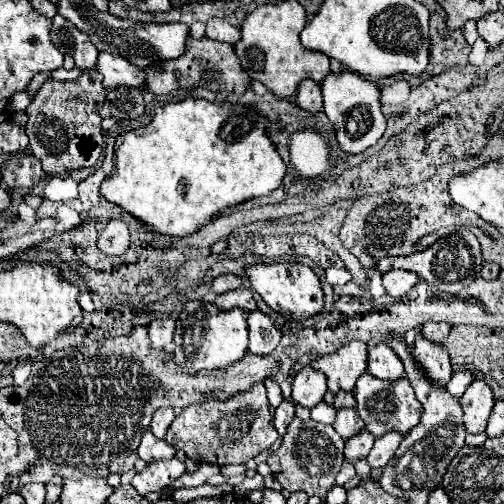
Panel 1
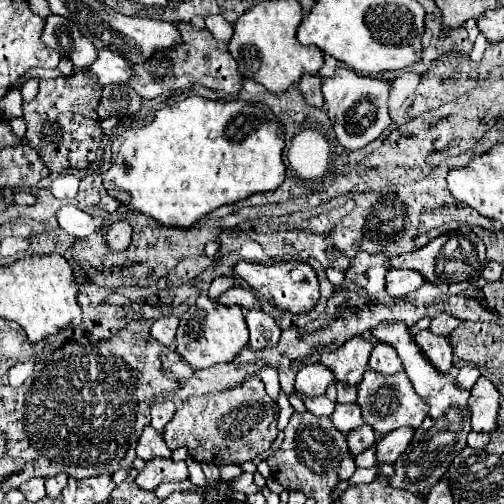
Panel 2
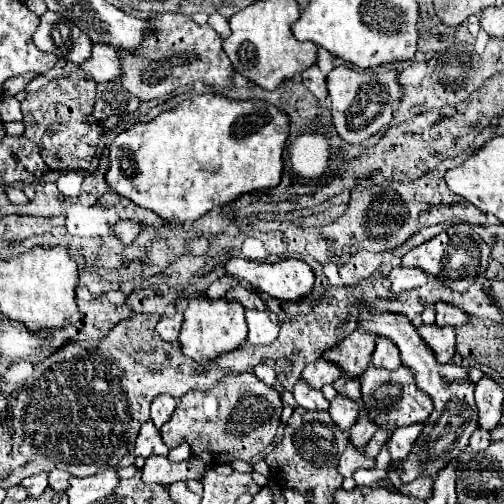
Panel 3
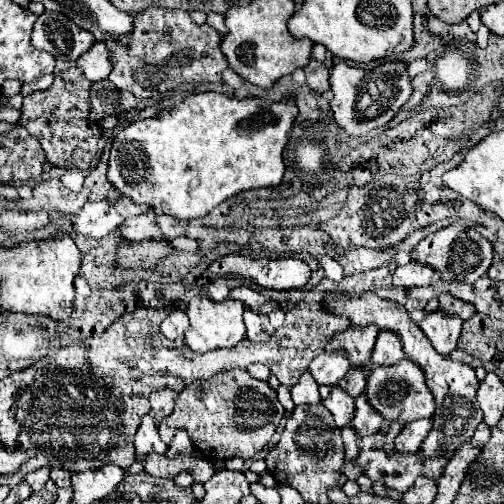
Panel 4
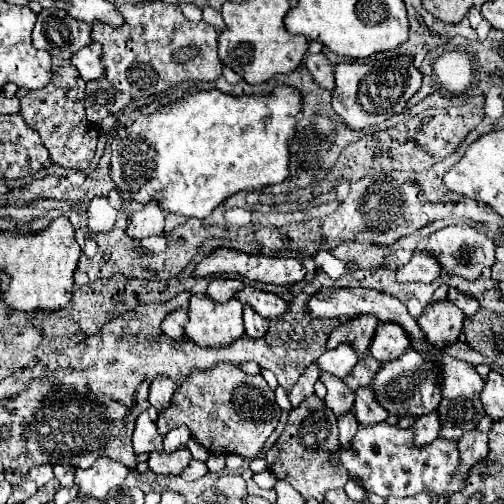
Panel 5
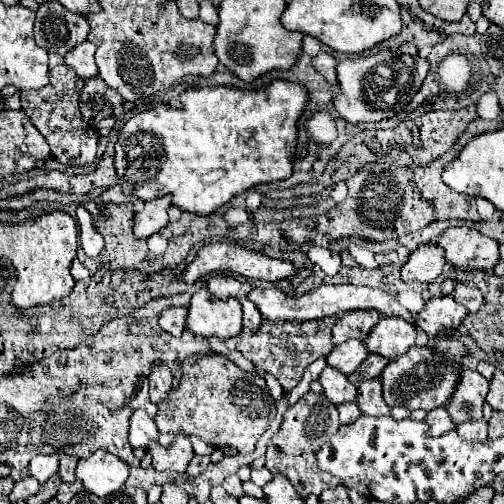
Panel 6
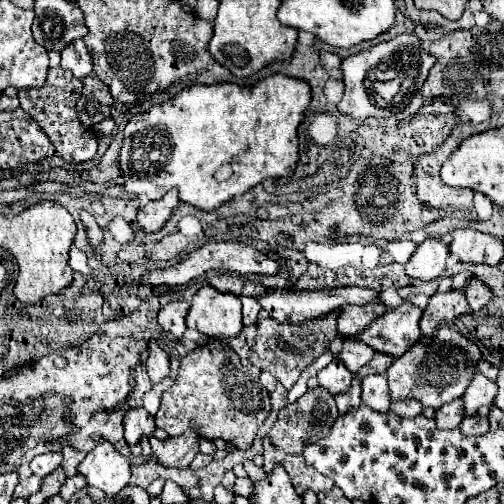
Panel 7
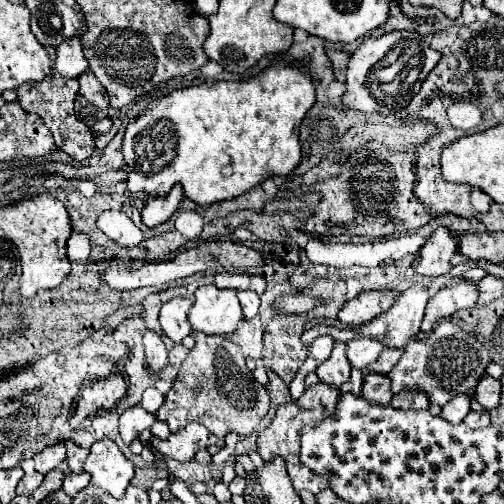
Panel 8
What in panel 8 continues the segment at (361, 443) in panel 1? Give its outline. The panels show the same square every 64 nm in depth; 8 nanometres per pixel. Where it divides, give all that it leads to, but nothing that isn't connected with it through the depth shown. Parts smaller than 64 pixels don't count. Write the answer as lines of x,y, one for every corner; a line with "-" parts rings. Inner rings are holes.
366,374
362,384
362,396
376,404
390,404
392,390
388,384
388,376
384,374

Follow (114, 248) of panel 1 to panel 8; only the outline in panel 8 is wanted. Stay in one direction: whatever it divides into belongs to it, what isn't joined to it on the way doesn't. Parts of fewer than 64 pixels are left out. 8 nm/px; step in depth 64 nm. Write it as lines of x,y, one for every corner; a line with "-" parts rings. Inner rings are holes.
174,186
170,190
170,194
166,196
158,196
158,198
148,198
146,206
142,210
142,220
146,226
158,226
162,222
166,222
180,206
184,198
184,188
182,186

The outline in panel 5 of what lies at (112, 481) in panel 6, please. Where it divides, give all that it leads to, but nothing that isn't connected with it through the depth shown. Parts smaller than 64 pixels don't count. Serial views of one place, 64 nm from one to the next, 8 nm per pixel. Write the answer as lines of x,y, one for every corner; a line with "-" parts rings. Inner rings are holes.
100,456
90,468
76,468
76,484
80,486
80,496
104,498
110,490
120,488
128,476
128,468
108,456

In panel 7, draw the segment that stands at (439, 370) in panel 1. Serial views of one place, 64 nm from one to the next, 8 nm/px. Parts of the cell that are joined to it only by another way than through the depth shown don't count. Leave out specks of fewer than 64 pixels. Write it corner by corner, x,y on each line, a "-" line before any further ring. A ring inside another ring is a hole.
450,290
450,292
436,292
430,298
430,304
424,308
419,323
424,336
432,336
432,332
446,322
452,322
456,316
470,312
468,300
464,290

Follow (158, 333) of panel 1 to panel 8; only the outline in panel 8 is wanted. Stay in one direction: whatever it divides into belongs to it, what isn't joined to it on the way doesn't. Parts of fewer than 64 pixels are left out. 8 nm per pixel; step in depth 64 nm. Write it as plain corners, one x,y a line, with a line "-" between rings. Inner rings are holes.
172,298
162,306
160,326
164,330
164,336
168,336
172,342
182,342
188,336
188,330
192,330
192,326
188,324
190,308
190,298

